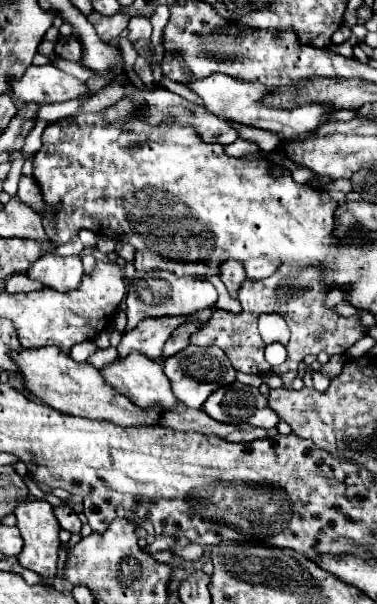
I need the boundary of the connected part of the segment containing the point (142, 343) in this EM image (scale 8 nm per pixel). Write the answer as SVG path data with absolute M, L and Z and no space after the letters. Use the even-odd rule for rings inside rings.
M197 315L187 317L147 317L147 321L141 321L131 333L125 333L121 337L121 343L117 345L119 357L127 357L129 351L137 349L145 353L149 359L159 359L161 349L167 341L167 337L181 325L189 321L199 321Z

